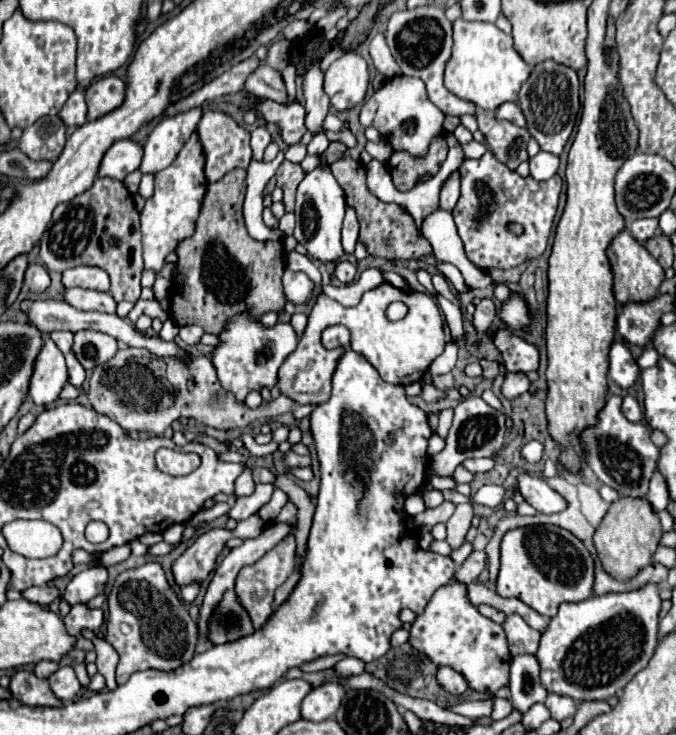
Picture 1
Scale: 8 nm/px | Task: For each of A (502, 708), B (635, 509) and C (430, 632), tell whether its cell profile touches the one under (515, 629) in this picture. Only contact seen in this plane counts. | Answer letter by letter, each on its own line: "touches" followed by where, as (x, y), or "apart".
A: apart
B: apart
C: touches (507, 640)

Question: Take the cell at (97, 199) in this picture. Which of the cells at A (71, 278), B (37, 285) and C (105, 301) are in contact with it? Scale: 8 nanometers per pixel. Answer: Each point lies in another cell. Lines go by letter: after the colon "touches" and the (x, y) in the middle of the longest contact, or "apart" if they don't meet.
A: touches (97, 267)
B: touches (45, 266)
C: touches (113, 297)

